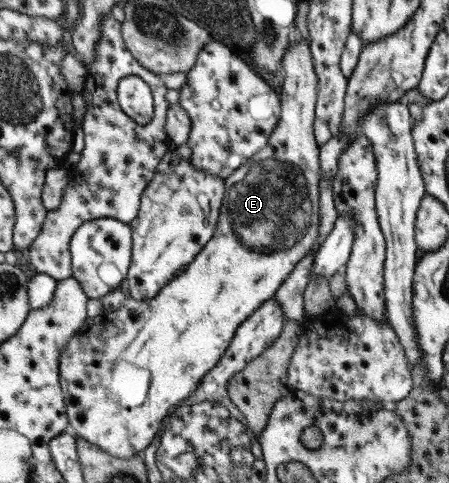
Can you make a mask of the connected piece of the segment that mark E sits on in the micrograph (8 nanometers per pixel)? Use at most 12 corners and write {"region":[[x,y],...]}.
{"region":[[317,78],[151,299],[58,357],[68,430],[141,455],[315,245]]}

